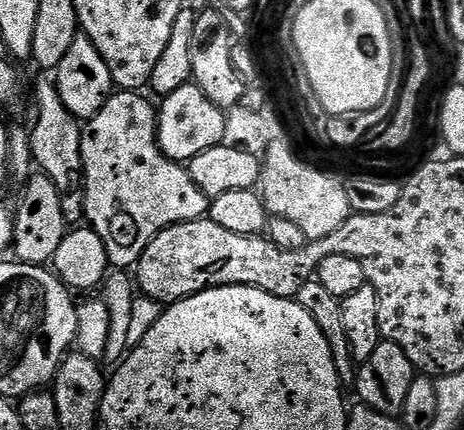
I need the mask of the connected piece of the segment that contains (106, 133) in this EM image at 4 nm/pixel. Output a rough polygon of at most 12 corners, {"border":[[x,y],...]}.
{"border":[[116,90],[83,132],[86,222],[108,264],[202,219],[190,170],[159,157],[157,111]]}

